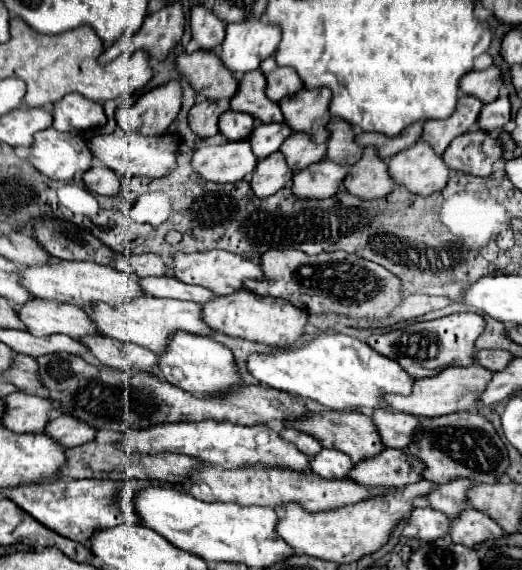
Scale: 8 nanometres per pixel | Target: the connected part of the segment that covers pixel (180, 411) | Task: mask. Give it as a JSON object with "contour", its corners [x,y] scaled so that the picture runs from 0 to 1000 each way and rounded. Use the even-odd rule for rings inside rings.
{"contour":[[[103,621],[73,628],[77,639],[77,667],[96,688],[103,712],[111,712],[123,726],[138,726],[188,754],[222,754],[241,758],[249,751],[287,751],[295,744],[318,740],[448,740],[464,747],[510,744],[517,737],[533,740],[563,740],[594,726],[579,702],[567,702],[559,691],[540,684],[502,681],[502,677],[464,677],[433,691],[418,702],[379,702],[364,695],[364,688],[307,667],[295,656],[264,653],[241,656],[211,646],[192,646],[169,639],[161,628]]]}

